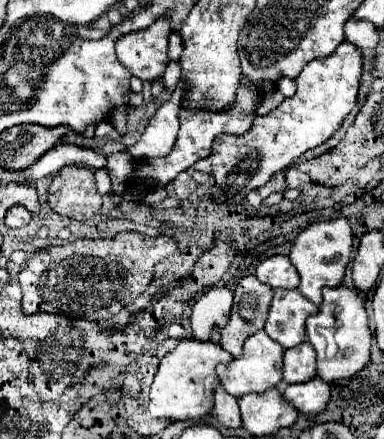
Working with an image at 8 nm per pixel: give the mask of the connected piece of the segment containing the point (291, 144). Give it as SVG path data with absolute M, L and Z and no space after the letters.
M343 42L333 56L309 62L295 80L299 92L293 98L285 98L283 104L269 114L257 116L249 132L241 136L217 136L213 142L213 154L197 162L211 168L215 178L211 200L217 204L235 204L237 200L243 200L251 190L269 182L273 172L281 172L303 152L329 140L357 102L361 72L363 62L359 50L353 44Z

